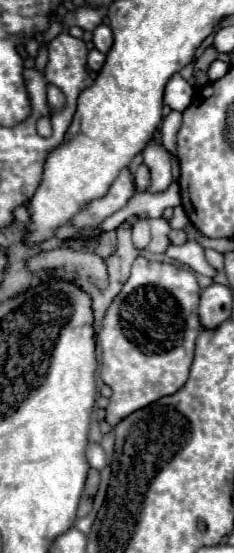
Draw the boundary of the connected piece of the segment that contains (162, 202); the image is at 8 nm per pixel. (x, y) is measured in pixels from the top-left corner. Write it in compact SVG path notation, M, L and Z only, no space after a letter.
M172 183L164 193L136 193L126 207L122 207L118 213L108 217L102 223L102 231L114 231L118 229L128 217L162 217L166 207L178 207L180 205L180 189L176 183Z

